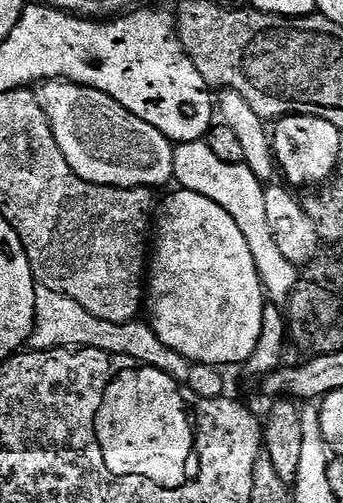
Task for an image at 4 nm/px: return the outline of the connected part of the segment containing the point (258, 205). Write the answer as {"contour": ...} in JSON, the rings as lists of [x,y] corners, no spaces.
{"contour":[[[194,140],[188,144],[180,144],[173,154],[173,180],[180,189],[199,192],[205,198],[217,202],[233,222],[245,234],[245,242],[249,242],[249,254],[253,254],[253,262],[257,266],[259,281],[263,283],[266,299],[280,306],[286,305],[295,287],[301,282],[300,269],[281,250],[277,250],[277,242],[273,242],[273,234],[269,230],[269,218],[265,211],[264,181],[249,170],[245,163],[230,164],[217,158],[203,140]]]}

